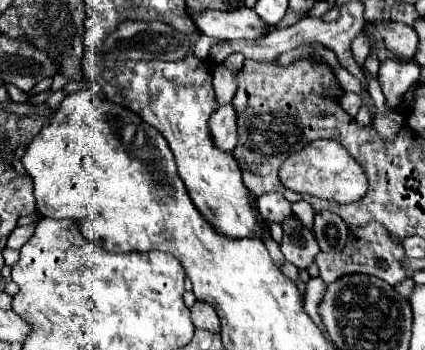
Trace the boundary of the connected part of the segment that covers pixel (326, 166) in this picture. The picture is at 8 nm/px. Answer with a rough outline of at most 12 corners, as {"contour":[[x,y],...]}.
{"contour":[[331,140],[279,168],[291,192],[341,204],[367,192],[361,166]]}

